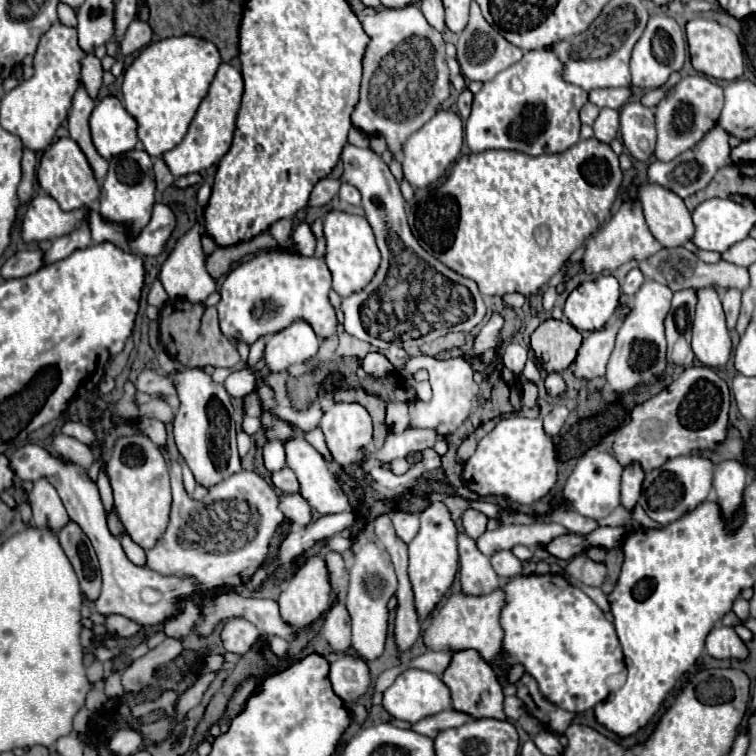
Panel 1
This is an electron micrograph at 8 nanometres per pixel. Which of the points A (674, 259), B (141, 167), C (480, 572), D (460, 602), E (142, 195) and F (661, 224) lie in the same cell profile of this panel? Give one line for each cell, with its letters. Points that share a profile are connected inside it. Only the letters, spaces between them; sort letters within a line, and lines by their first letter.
A
B E
C
D
F

